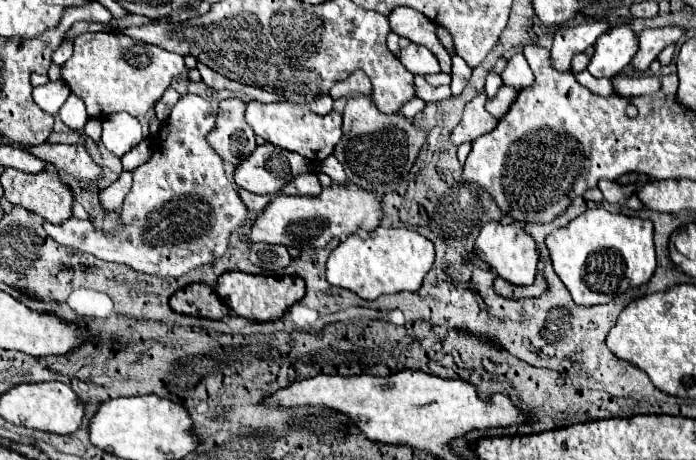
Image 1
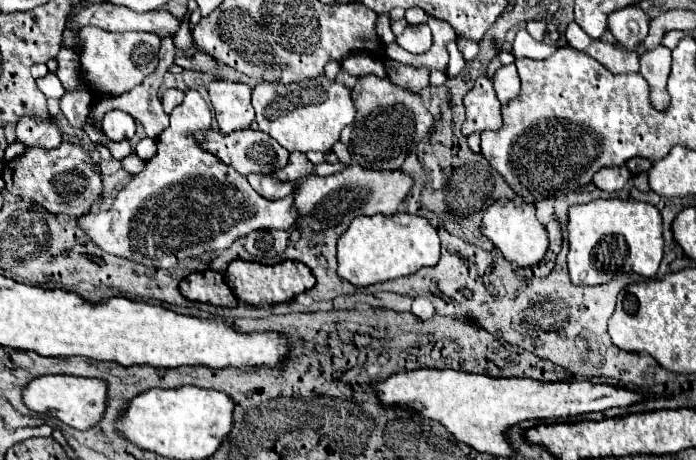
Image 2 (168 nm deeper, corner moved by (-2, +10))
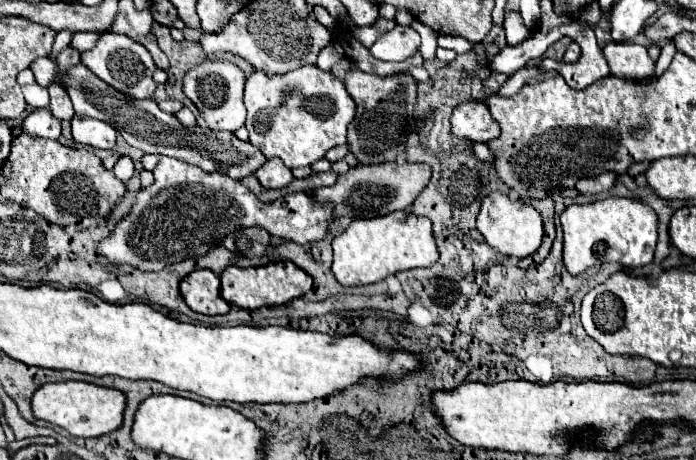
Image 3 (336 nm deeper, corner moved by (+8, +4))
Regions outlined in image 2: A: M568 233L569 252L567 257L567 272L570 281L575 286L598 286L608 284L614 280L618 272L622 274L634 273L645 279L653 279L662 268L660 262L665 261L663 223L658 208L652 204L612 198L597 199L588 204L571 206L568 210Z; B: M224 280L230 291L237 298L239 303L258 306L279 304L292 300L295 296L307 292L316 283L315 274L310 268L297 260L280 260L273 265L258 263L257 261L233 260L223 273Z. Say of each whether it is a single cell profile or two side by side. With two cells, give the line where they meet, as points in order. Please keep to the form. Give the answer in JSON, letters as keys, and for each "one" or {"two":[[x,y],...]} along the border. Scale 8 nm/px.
{"A":"one","B":"one"}

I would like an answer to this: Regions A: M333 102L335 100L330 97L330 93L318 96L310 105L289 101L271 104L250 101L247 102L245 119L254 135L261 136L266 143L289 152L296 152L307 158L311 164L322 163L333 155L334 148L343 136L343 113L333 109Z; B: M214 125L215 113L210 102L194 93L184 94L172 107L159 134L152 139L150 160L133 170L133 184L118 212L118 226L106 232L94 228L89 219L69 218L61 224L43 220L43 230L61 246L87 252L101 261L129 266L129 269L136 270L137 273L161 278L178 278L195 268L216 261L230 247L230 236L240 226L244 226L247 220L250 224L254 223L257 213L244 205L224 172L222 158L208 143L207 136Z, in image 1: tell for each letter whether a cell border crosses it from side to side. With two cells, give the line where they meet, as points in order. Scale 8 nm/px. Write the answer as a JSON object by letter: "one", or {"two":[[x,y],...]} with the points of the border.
{"A":{"two":[[309,105],[314,112],[319,114],[333,109]]},"B":"one"}

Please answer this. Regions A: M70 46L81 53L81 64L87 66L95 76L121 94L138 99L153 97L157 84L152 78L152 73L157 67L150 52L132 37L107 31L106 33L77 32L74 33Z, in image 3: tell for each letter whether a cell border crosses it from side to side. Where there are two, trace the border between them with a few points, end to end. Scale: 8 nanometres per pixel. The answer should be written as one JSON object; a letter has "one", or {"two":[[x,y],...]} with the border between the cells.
{"A":{"two":[[102,33],[92,48],[81,53]]}}

